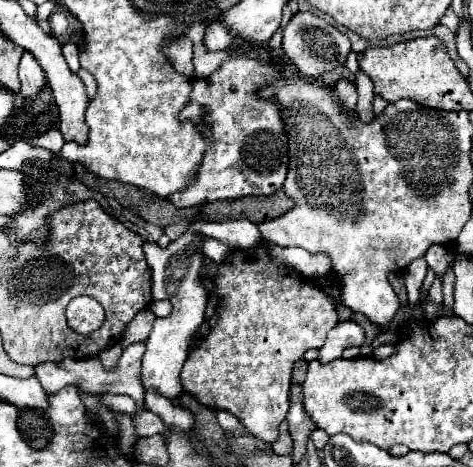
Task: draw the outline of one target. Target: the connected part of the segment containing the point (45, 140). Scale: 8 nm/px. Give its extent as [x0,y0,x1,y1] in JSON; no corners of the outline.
[24,130,64,152]

